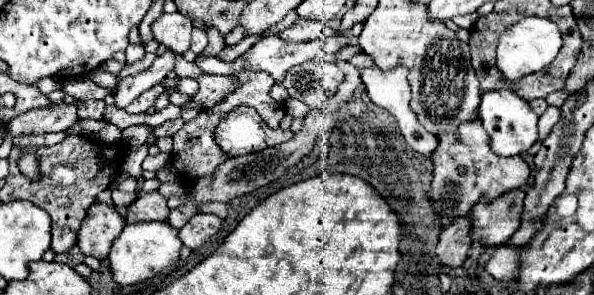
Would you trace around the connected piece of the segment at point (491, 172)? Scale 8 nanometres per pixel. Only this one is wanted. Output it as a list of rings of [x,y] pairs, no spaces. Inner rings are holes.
[[[476,117],[472,121],[466,121],[466,123],[460,123],[454,131],[448,131],[440,137],[440,147],[434,151],[432,155],[432,163],[434,163],[434,181],[432,181],[432,191],[430,191],[430,199],[434,201],[436,205],[436,215],[438,219],[442,219],[444,215],[448,217],[458,217],[458,215],[466,215],[470,211],[470,207],[474,207],[480,197],[484,195],[488,201],[500,197],[502,193],[506,191],[512,191],[512,189],[520,189],[528,177],[530,177],[530,165],[520,157],[520,155],[514,155],[514,157],[500,157],[492,151],[492,145],[490,145],[490,137],[488,133],[484,133],[484,127],[482,127],[482,121]]]

